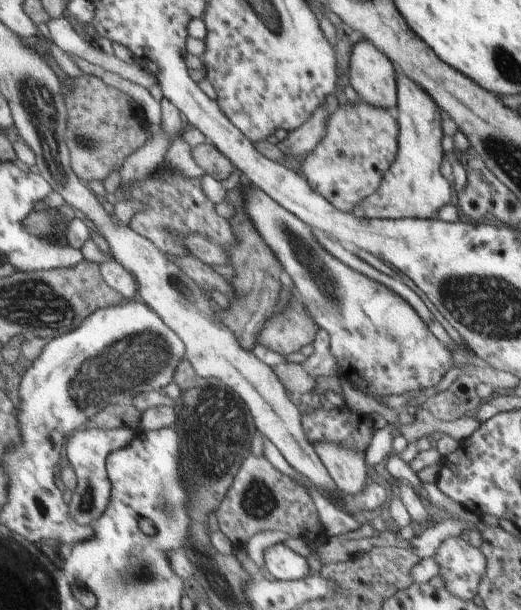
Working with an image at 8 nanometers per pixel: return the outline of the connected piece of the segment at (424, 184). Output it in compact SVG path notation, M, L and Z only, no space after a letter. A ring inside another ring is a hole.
M408 75L397 76L399 94L399 154L397 160L383 172L379 188L363 198L351 213L367 219L421 218L435 219L441 206L451 204L451 184L441 174L443 138L441 112L437 104Z

